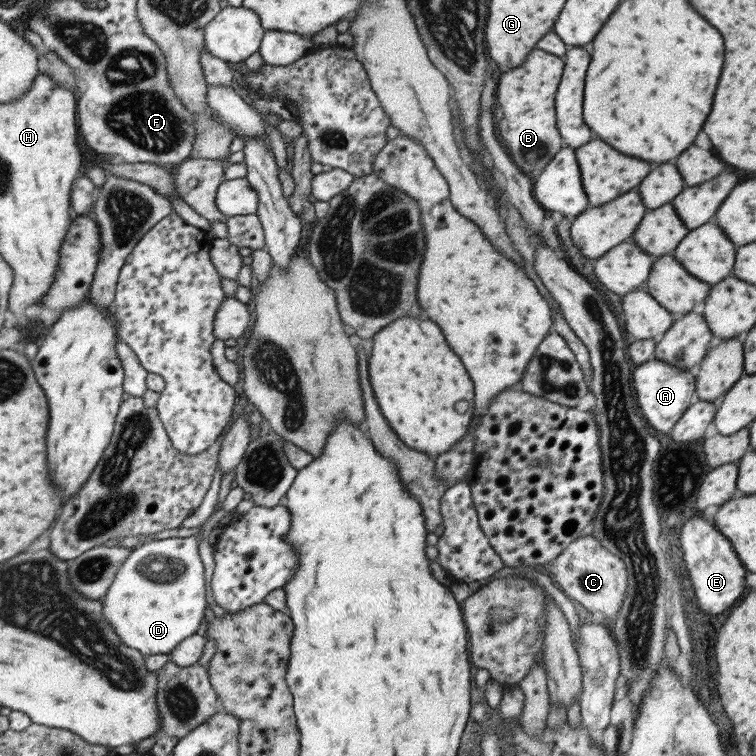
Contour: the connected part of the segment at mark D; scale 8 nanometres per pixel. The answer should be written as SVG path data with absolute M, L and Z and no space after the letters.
M220 508L211 513L195 534L148 541L135 547L125 558L100 599L101 615L122 644L144 656L167 655L181 639L195 634L207 607L199 540L207 536L226 514L235 515L235 511Z

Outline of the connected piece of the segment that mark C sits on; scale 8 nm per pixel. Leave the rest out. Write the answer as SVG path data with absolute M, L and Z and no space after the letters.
M591 535L573 540L557 558L543 566L543 573L554 578L564 595L573 601L582 613L592 613L606 623L615 619L626 596L625 564L616 555L605 550Z

